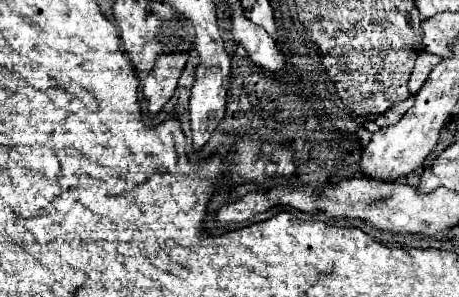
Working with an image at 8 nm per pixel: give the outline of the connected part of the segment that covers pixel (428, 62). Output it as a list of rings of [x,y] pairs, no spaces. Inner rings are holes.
[[[419,53],[419,57],[415,59],[415,67],[411,71],[411,79],[409,79],[409,91],[417,93],[421,89],[421,85],[425,83],[427,75],[431,73],[431,69],[439,63],[437,55],[431,53]]]

